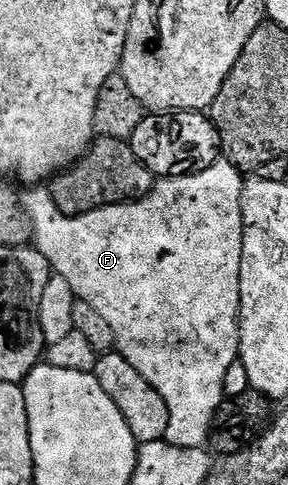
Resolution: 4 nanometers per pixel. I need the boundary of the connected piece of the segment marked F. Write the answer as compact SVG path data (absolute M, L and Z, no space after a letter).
M218 161L214 165L210 165L204 171L193 171L191 175L174 175L171 177L161 178L159 181L153 182L152 192L144 195L140 199L134 199L130 203L119 203L118 205L106 205L102 209L94 209L90 213L82 213L81 215L63 215L58 209L58 205L54 205L51 192L43 186L36 185L31 188L32 191L27 196L23 196L22 202L28 209L29 215L32 217L34 224L34 246L40 250L46 257L48 264L52 266L55 274L66 277L66 281L70 281L70 285L74 289L77 299L86 301L86 305L94 305L94 309L98 309L98 313L102 313L102 318L109 323L110 329L114 329L114 337L116 338L115 350L120 352L122 357L126 357L126 361L130 361L130 365L134 365L134 369L138 369L138 373L142 373L146 377L146 381L150 381L150 385L154 385L154 389L158 389L158 393L162 393L162 397L166 401L167 408L170 409L170 423L164 434L165 442L180 448L200 448L208 443L209 433L212 430L213 418L224 402L226 396L224 393L224 382L226 381L226 373L230 369L230 365L234 365L240 358L240 331L239 331L239 269L242 266L242 245L243 245L243 219L242 205L240 198L242 197L242 189L245 182L245 176L239 167L235 167L233 163L227 161Z

